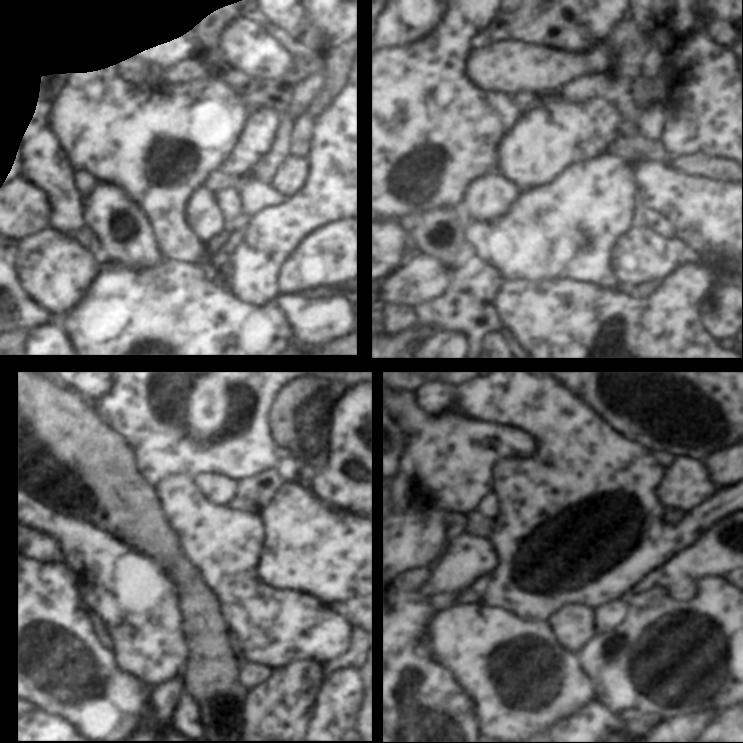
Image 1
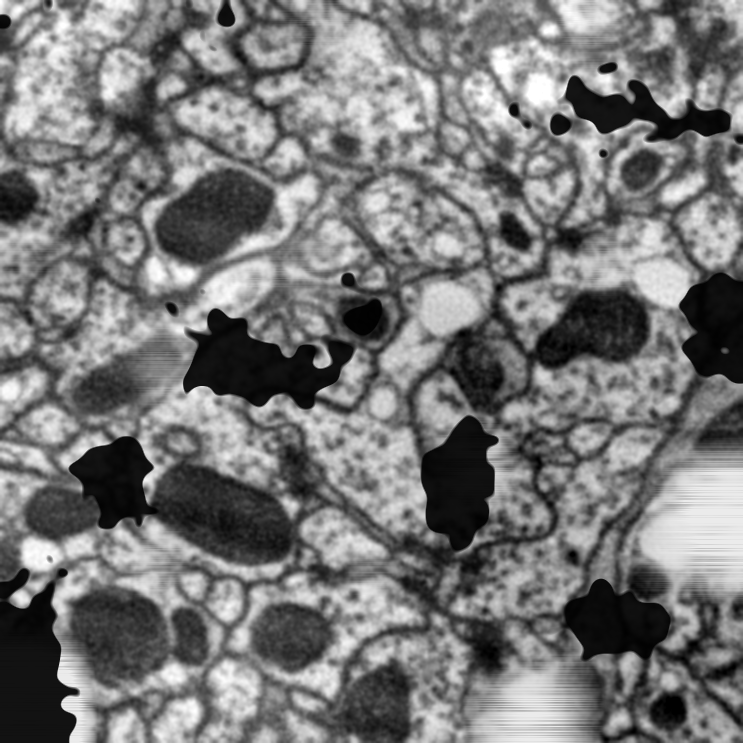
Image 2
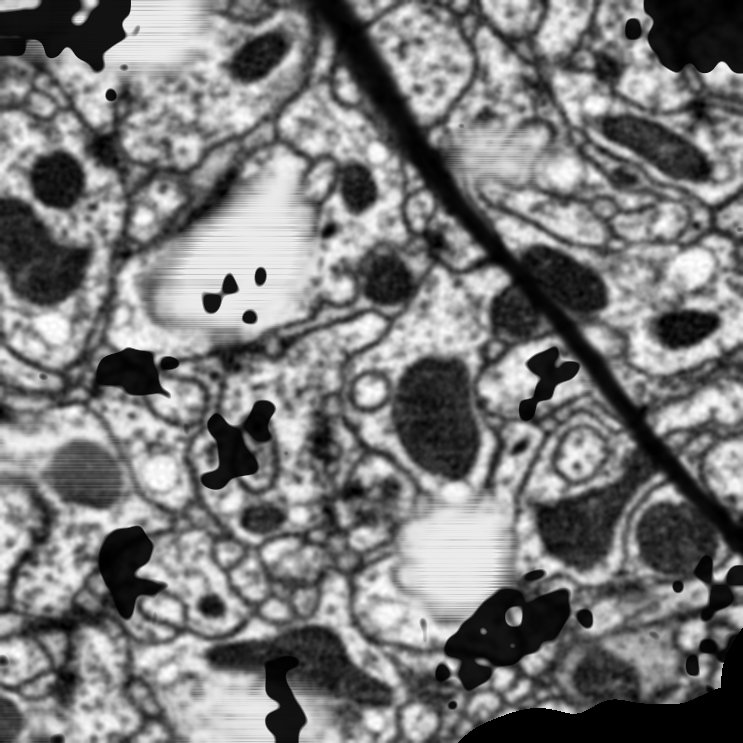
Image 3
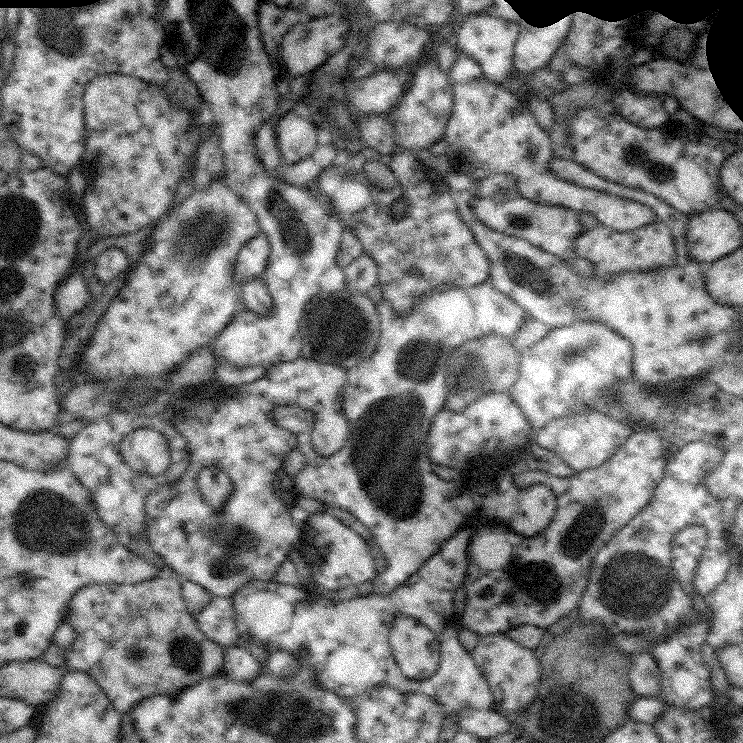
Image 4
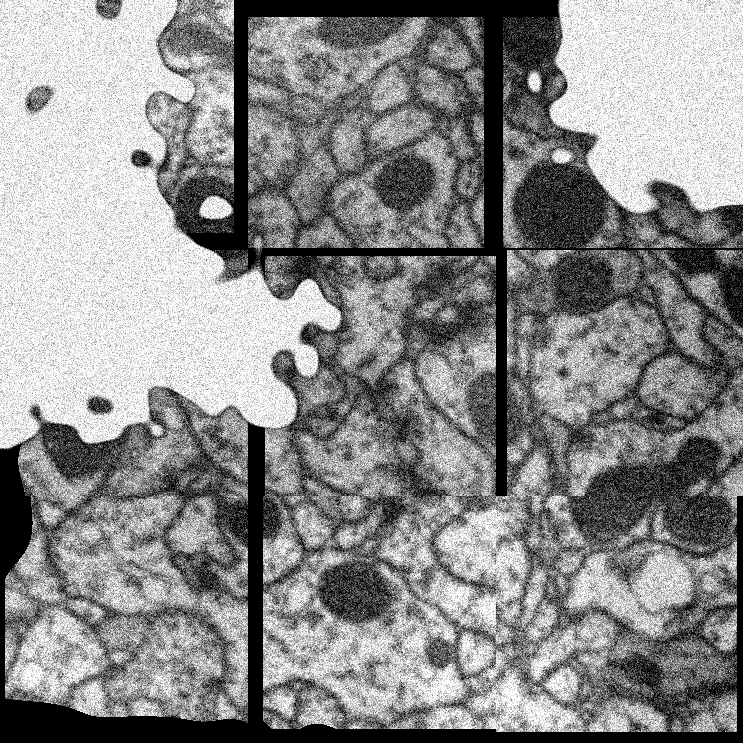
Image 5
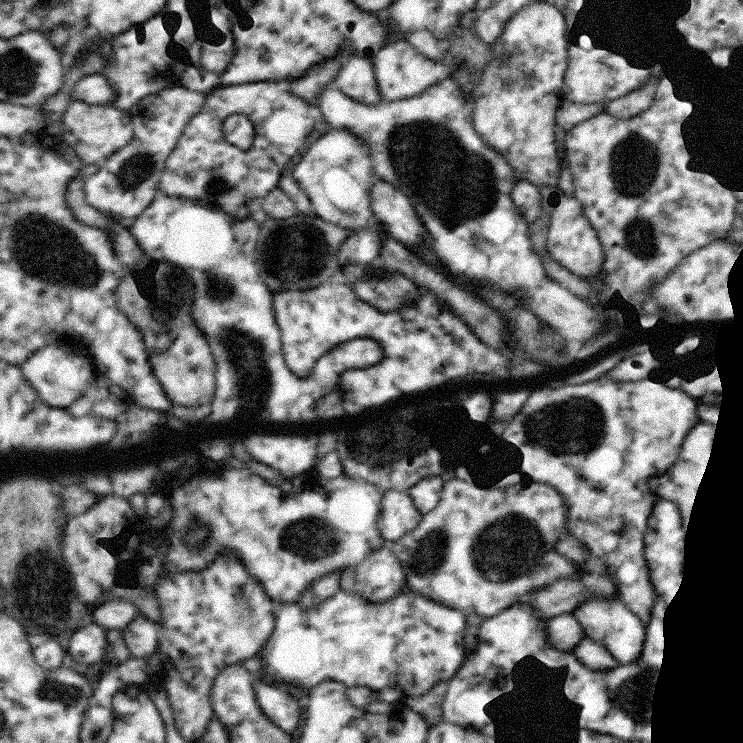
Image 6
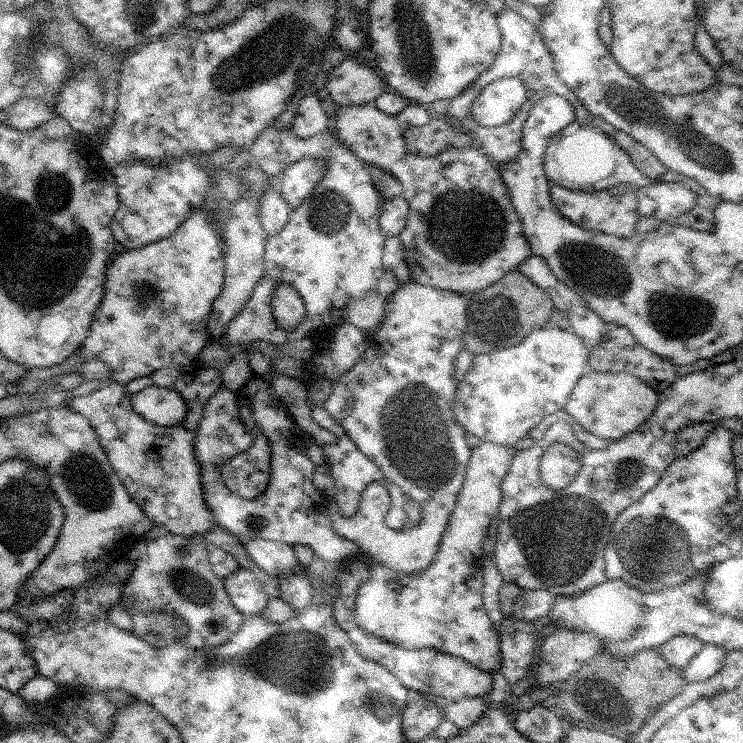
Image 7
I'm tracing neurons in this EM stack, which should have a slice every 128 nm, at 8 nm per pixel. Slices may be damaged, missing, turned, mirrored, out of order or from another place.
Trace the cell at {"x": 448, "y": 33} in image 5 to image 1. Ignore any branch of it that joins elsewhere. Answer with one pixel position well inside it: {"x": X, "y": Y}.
{"x": 489, "y": 197}

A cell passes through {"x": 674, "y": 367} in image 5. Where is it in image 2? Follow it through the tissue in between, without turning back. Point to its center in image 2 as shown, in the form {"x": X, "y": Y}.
{"x": 586, "y": 440}

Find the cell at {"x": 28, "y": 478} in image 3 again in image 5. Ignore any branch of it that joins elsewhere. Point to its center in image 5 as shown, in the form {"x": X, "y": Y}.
{"x": 159, "y": 445}

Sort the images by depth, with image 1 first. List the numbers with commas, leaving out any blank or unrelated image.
1, 2, 6, 4, 3, 7, 5

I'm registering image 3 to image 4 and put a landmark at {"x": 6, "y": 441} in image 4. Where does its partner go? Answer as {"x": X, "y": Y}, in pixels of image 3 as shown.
{"x": 38, "y": 388}

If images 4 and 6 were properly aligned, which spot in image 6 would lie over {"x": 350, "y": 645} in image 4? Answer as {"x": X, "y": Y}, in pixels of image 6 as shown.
{"x": 264, "y": 537}

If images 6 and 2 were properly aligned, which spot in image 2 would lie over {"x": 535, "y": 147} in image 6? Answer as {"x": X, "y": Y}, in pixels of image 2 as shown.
{"x": 123, "y": 192}

